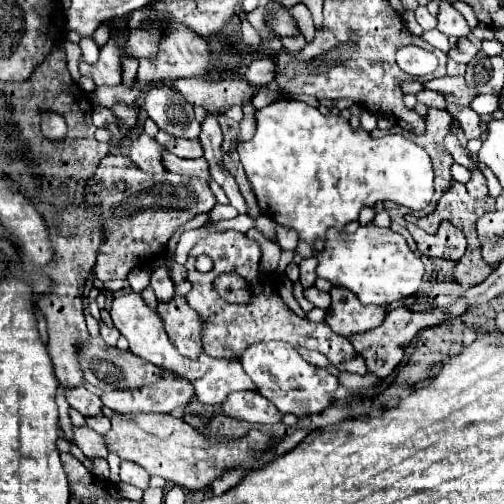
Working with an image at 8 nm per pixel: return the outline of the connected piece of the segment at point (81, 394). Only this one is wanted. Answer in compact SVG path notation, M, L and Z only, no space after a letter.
M83 385L81 387L61 387L63 395L67 399L67 403L77 409L83 415L97 415L101 413L101 399L97 395L93 395L91 391L87 391Z

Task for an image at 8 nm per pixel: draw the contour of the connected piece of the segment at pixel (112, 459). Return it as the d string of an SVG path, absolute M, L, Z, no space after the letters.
M109 453L107 458L109 467L110 467L110 475L109 480L111 480L114 483L120 482L120 463L121 459L119 456L115 453Z

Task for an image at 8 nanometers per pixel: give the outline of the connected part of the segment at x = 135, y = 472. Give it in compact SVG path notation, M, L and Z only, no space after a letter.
M123 461L121 463L121 481L129 483L133 487L139 487L139 489L147 489L149 487L149 473L135 463Z

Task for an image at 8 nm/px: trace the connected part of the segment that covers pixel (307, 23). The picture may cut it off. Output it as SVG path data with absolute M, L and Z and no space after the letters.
M299 3L288 11L296 19L300 31L304 35L306 41L312 41L315 36L315 27L313 25L312 15L307 7L302 3Z

